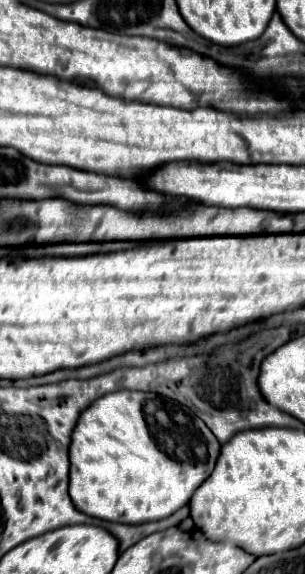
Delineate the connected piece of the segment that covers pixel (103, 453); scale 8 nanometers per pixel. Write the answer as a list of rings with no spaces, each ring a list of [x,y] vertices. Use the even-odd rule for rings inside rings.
[[[116,391],[96,399],[84,413],[72,433],[70,443],[70,483],[68,493],[80,513],[138,525],[146,521],[158,521],[170,517],[174,511],[184,507],[192,493],[208,479],[220,453],[220,443],[212,431],[196,419],[184,405],[160,397],[156,393],[142,391]]]

